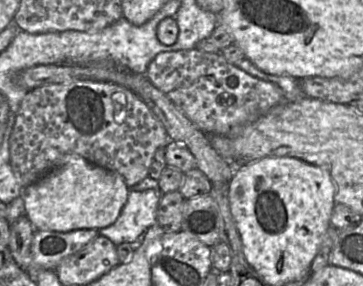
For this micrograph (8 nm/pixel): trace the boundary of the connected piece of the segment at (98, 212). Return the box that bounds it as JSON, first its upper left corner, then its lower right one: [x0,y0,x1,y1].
[22,153,129,232]

